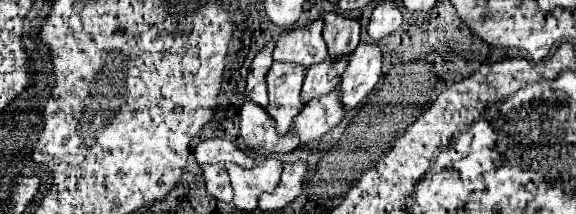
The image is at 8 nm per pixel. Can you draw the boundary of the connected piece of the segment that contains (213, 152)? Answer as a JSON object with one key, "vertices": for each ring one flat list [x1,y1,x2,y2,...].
{"vertices":[[206,139,202,141,196,149,194,149,194,155,196,155,196,161,200,165,204,163,236,163,236,165,242,165,242,167,254,167,254,159,236,147,234,141,228,141,228,139]]}

